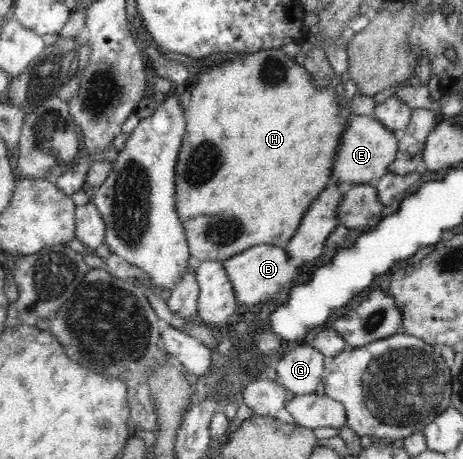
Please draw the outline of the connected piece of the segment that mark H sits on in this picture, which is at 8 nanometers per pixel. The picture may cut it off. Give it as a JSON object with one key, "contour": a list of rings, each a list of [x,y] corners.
{"contour":[[[282,48],[243,53],[221,64],[212,64],[199,74],[198,82],[191,91],[191,100],[184,110],[185,135],[176,166],[176,199],[178,199],[180,221],[184,223],[184,229],[186,229],[189,253],[201,261],[225,261],[235,254],[244,252],[248,247],[260,243],[286,247],[292,240],[292,236],[298,232],[312,202],[333,182],[332,168],[341,148],[344,132],[348,128],[348,118],[351,116],[351,114],[342,116],[344,103],[341,100],[339,86],[334,88],[329,85],[326,88],[322,86],[318,88],[310,70],[295,61],[292,49]]]}

